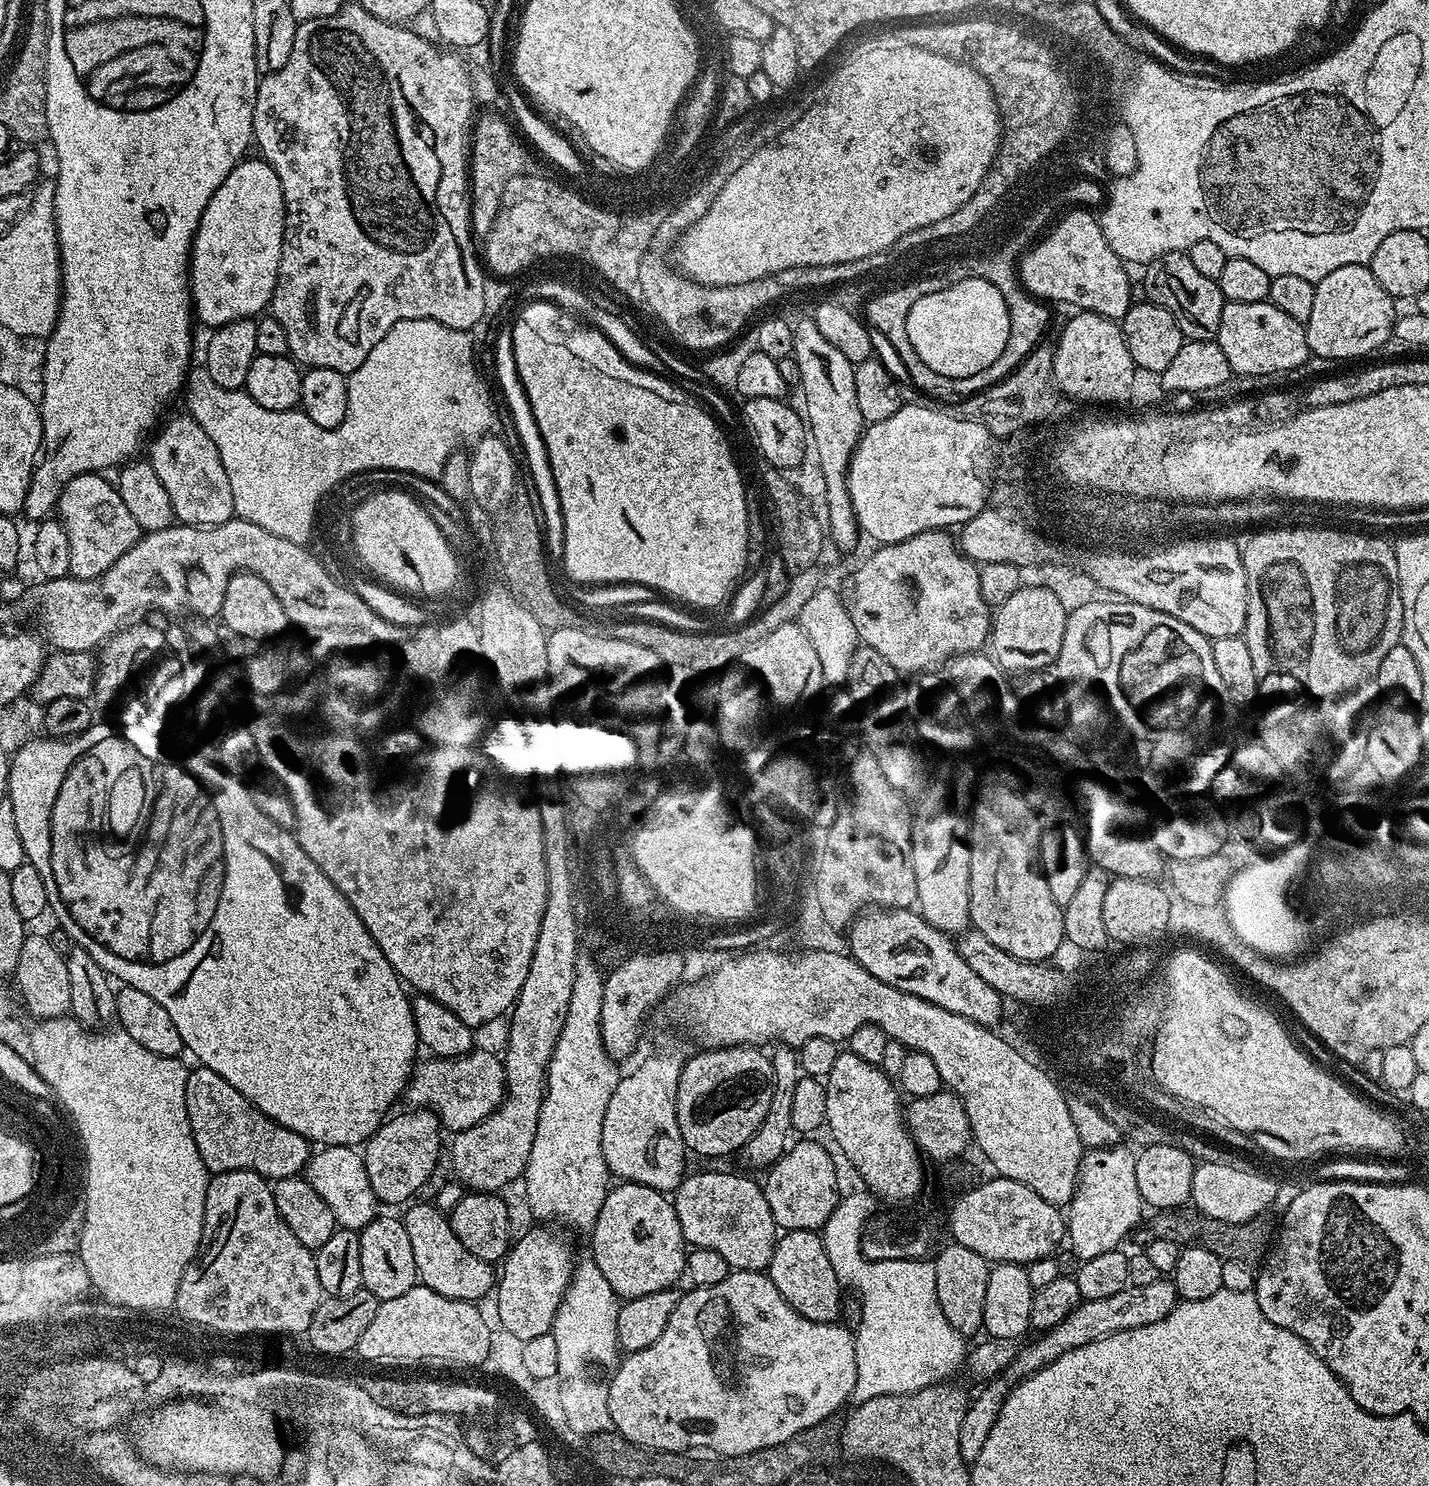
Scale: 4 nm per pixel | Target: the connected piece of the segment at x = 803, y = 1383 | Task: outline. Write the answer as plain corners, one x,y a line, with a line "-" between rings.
729,1271
722,1282
709,1288
693,1287
692,1292
684,1292
677,1305
674,1306
670,1320
666,1322
666,1330
646,1350
629,1352
619,1361
620,1369
612,1376
608,1387
608,1405
612,1427
630,1442
641,1444
647,1448
670,1450
671,1452
687,1452
703,1450
708,1454
722,1456
741,1456
754,1450
762,1450
766,1446
774,1446
786,1442
794,1434
822,1422
827,1416
837,1415
840,1407
849,1403
856,1385
856,1338
851,1331
843,1328
843,1323
827,1324
826,1322
810,1322
810,1318
802,1318
782,1294
778,1294
778,1286
764,1272

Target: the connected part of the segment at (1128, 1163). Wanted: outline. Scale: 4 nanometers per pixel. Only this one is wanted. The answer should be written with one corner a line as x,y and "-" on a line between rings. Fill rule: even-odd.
1131,1147
1093,1148
1085,1151
1080,1162
1080,1176
1076,1179
1076,1193
1072,1195
1072,1203
1066,1208
1066,1240
1076,1259
1083,1262
1090,1258
1098,1258
1098,1254
1117,1251
1124,1240
1132,1232
1132,1227
1146,1212
1146,1205
1138,1194
1138,1178
1134,1174
1136,1157

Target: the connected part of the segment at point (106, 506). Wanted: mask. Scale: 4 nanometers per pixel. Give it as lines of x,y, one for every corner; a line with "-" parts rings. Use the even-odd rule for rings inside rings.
98,472
70,478
54,505
55,515
66,530
66,539
70,542
68,575
74,578
98,578
110,570
110,566
114,566
114,562
118,562
118,558
130,550
130,546
140,541
142,535
138,522
134,522
130,510
126,510
126,502
122,502
115,483
104,478

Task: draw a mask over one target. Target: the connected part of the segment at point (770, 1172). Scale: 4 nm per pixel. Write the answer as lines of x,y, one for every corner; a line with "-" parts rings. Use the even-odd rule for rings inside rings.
804,1138
801,1144
793,1143
791,1147
785,1151
784,1155
767,1169
765,1180
762,1180
764,1189
764,1197
766,1202
770,1202
770,1214
774,1214
774,1222
777,1229
784,1232
793,1232
794,1230
806,1230
807,1232
815,1232
823,1229
824,1224
830,1218
830,1214
834,1214
836,1205
842,1199
842,1191
840,1192
840,1184
836,1181
836,1164
832,1161
832,1156
820,1144
815,1144
815,1139

